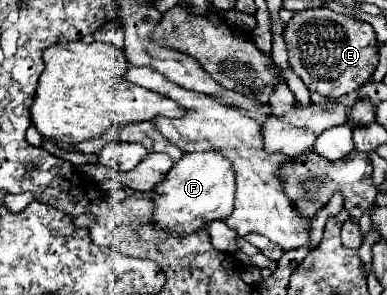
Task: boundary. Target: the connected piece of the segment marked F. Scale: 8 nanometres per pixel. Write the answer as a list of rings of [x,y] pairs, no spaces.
[[[200,151],[200,153],[186,153],[164,177],[164,183],[156,185],[154,189],[154,223],[168,231],[192,233],[204,227],[208,221],[226,219],[234,207],[234,193],[236,193],[236,173],[232,171],[232,161],[224,159],[220,151]]]

